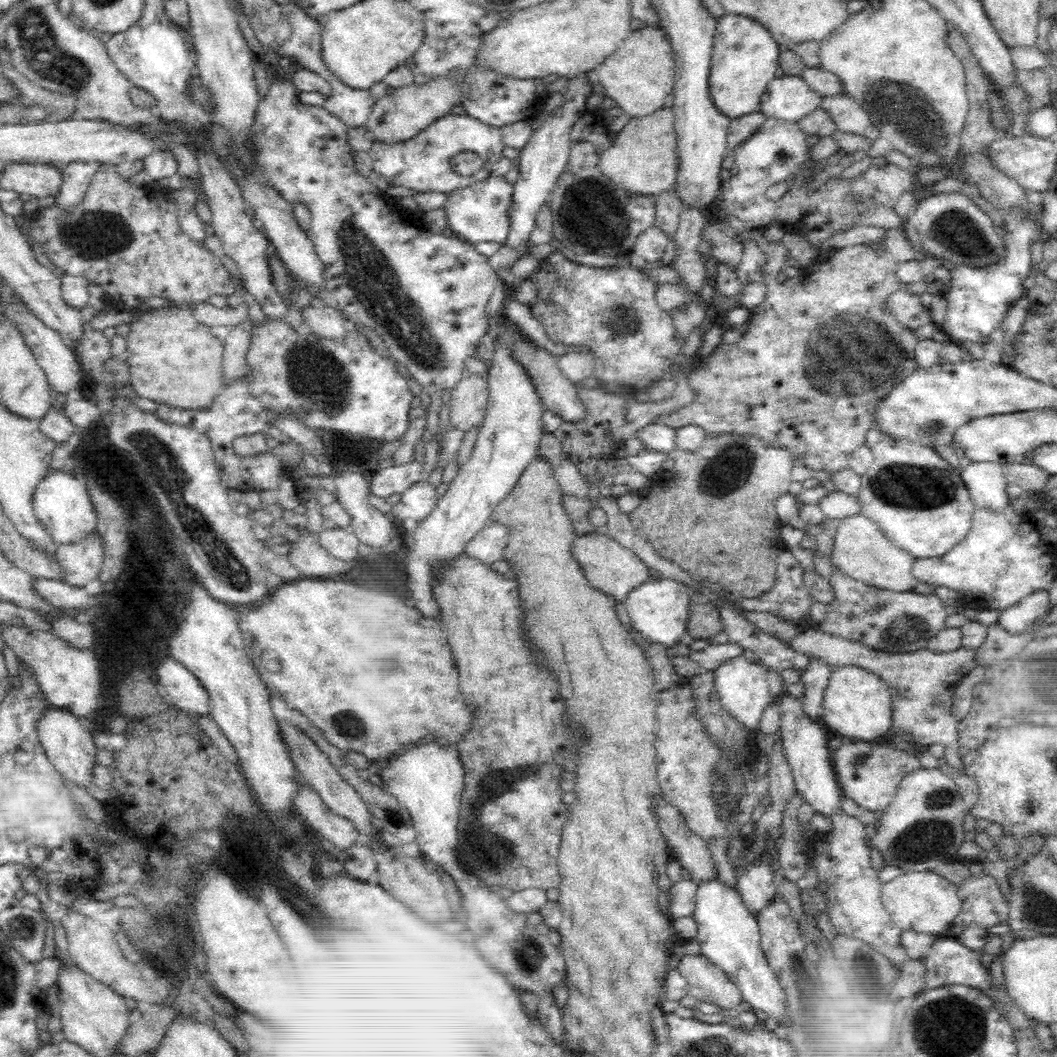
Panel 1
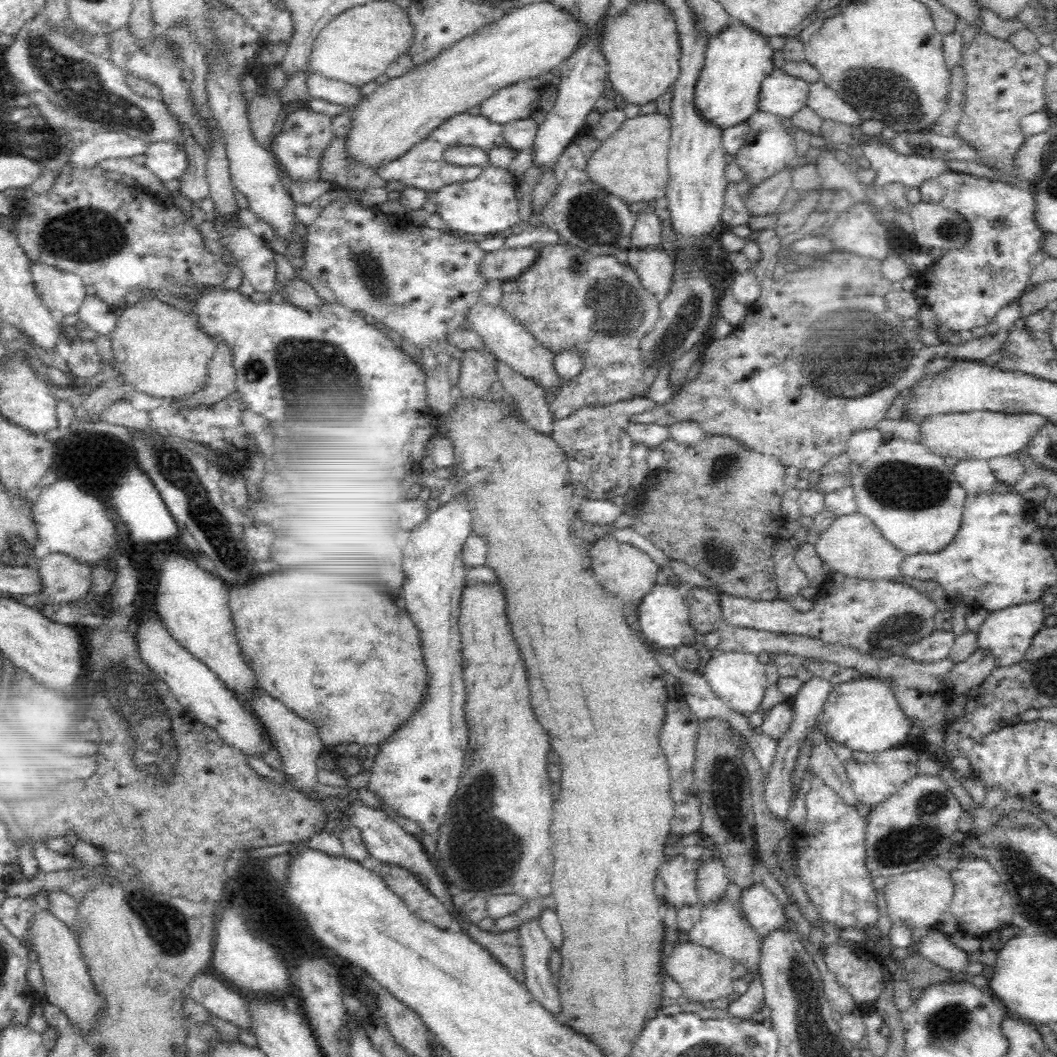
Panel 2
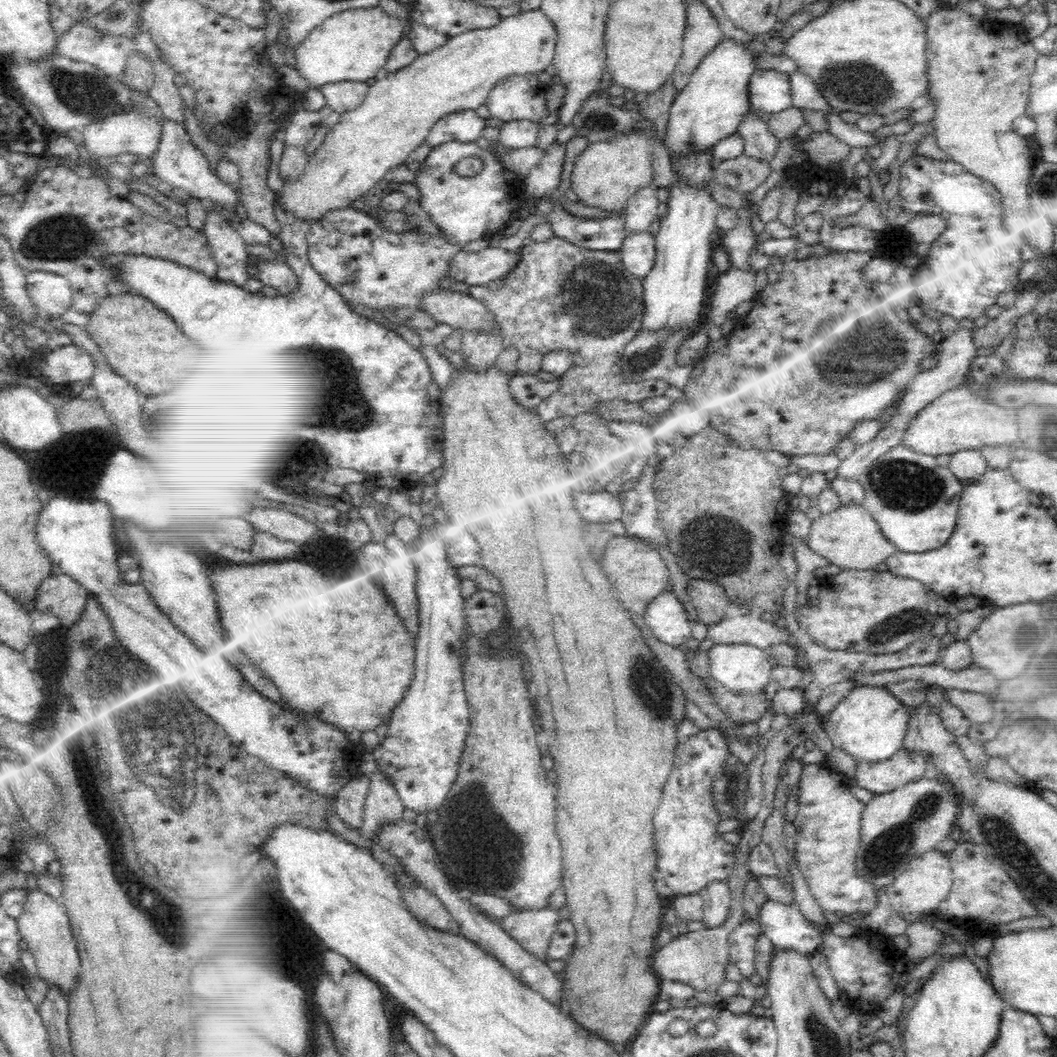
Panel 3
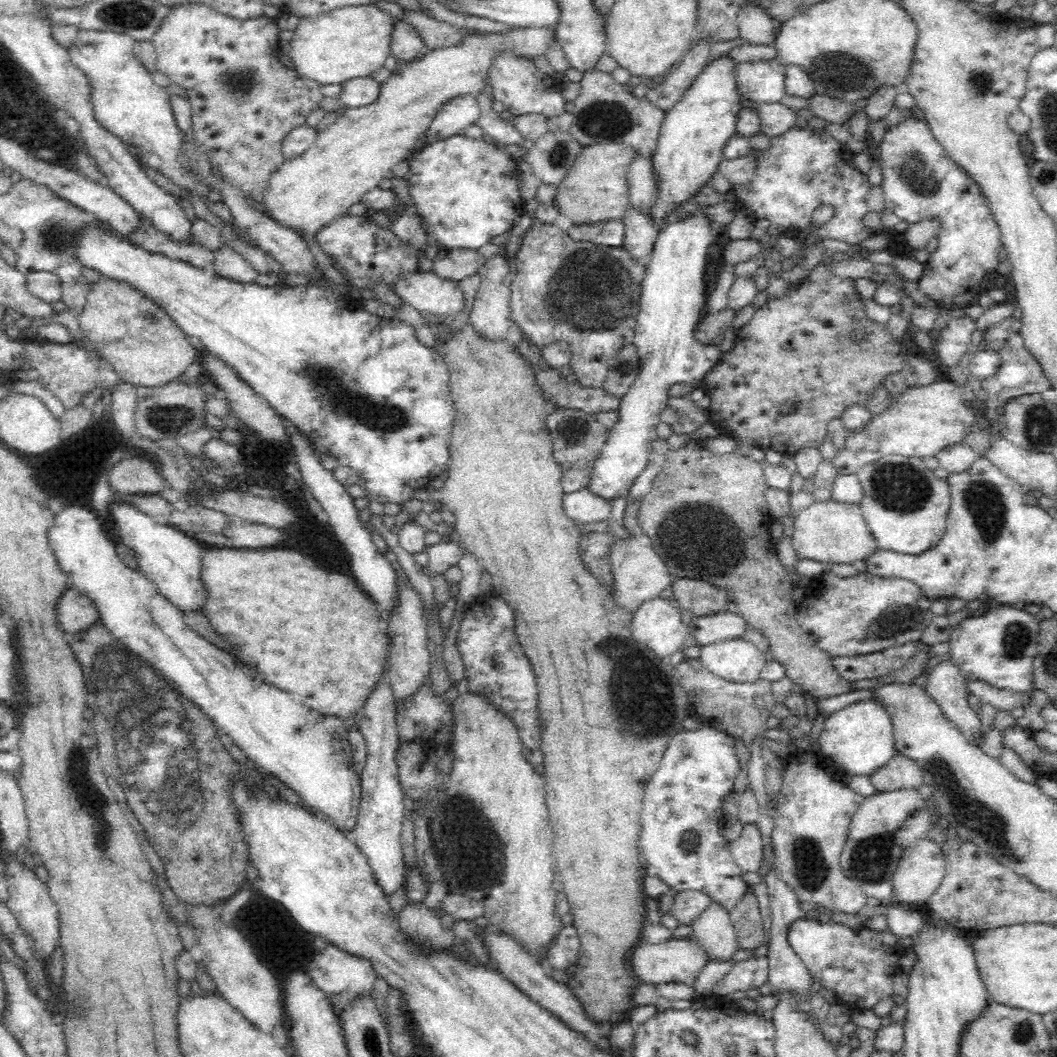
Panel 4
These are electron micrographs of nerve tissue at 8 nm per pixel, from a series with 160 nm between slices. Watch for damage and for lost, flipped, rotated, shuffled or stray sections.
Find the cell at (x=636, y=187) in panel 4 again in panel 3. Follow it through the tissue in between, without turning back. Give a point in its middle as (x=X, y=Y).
(x=642, y=209)

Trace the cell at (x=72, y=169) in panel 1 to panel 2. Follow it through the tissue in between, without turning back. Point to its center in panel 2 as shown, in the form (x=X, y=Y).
(x=105, y=145)

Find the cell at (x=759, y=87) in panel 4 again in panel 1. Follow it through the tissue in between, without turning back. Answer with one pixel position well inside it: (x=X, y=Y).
(x=786, y=98)

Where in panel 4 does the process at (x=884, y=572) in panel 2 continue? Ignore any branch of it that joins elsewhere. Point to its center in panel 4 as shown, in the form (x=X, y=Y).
(x=829, y=533)

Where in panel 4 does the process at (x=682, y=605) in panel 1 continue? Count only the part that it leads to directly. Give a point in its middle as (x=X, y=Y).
(x=658, y=624)

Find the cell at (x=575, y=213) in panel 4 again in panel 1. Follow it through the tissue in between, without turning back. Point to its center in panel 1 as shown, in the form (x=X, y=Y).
(x=643, y=160)

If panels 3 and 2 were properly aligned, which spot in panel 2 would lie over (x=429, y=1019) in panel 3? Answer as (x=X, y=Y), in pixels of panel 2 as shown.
(x=425, y=1021)

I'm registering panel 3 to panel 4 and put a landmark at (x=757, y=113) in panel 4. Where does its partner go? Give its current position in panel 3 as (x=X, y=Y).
(x=753, y=115)

